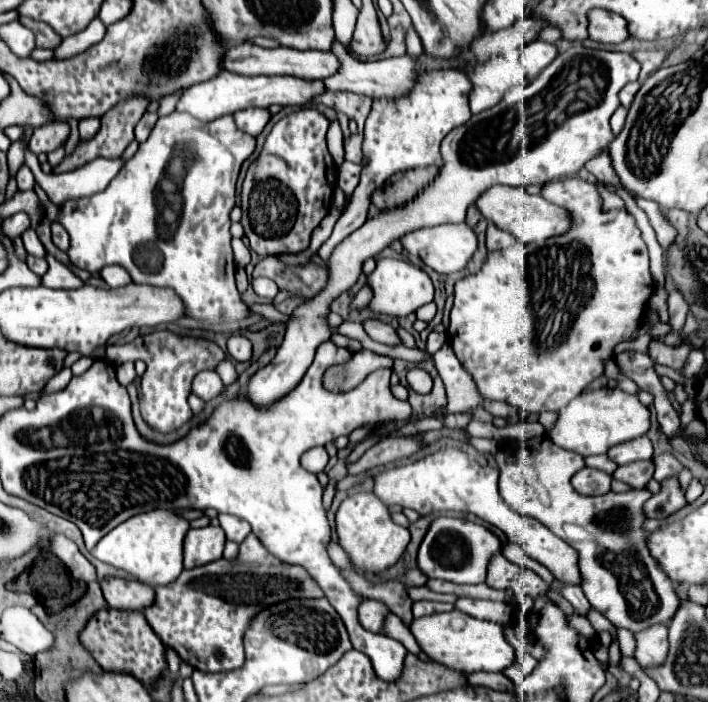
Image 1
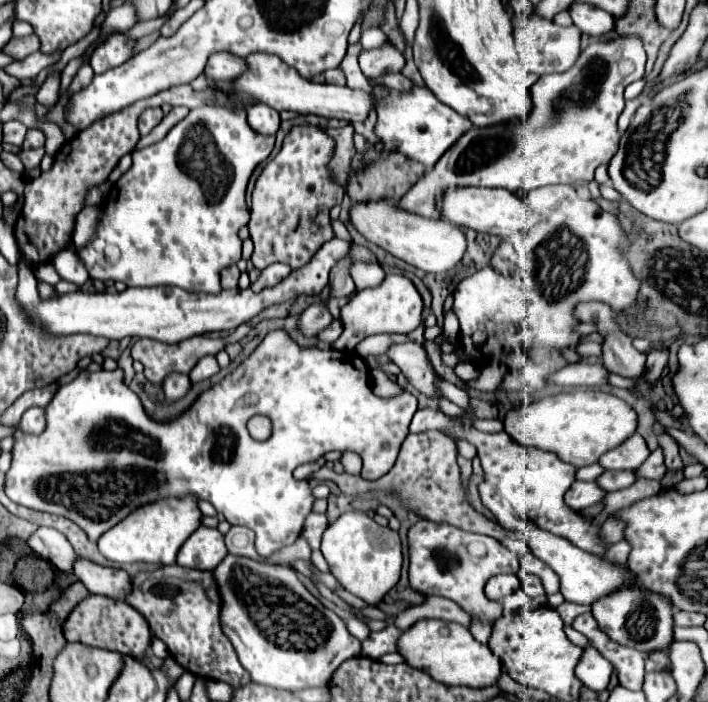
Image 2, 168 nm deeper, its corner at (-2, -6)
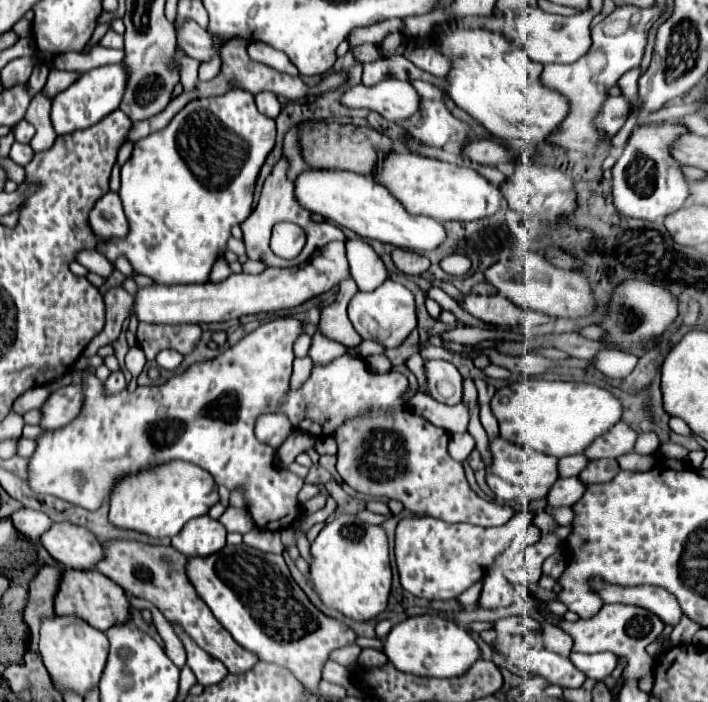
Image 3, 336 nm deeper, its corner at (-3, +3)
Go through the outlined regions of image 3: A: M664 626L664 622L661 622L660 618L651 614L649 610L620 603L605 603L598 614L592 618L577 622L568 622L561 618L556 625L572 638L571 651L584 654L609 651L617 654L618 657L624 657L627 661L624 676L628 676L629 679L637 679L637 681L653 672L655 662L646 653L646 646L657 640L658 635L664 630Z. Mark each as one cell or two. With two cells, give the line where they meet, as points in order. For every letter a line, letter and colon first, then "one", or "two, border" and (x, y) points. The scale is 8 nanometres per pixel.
A: one

